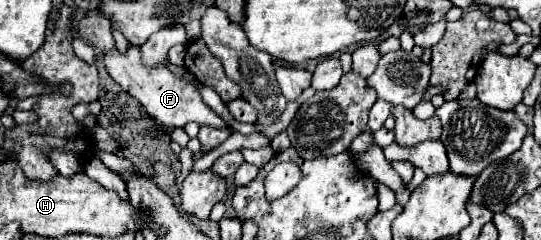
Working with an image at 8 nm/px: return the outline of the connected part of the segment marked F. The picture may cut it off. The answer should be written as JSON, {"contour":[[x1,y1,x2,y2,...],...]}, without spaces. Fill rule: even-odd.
{"contour":[[130,46,128,54,122,56,118,50,106,52,106,70,108,74,122,86,122,90,126,90,128,94,132,94,144,108,146,112,158,120,160,124,164,124,166,128,184,128,188,122,196,122,198,126,208,124,212,128,228,128,232,130,226,120,222,120,212,108,208,108,200,94,196,92,194,84,190,84,188,80,182,80,178,76,174,76,168,68,158,66,158,68,146,68,140,60,140,52,136,46]]}

